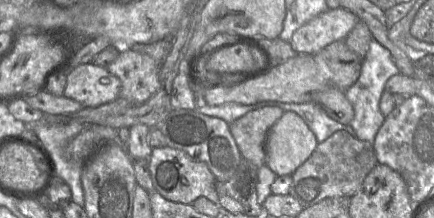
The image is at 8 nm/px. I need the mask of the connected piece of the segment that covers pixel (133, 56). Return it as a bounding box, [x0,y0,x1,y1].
[106,47,160,104]

